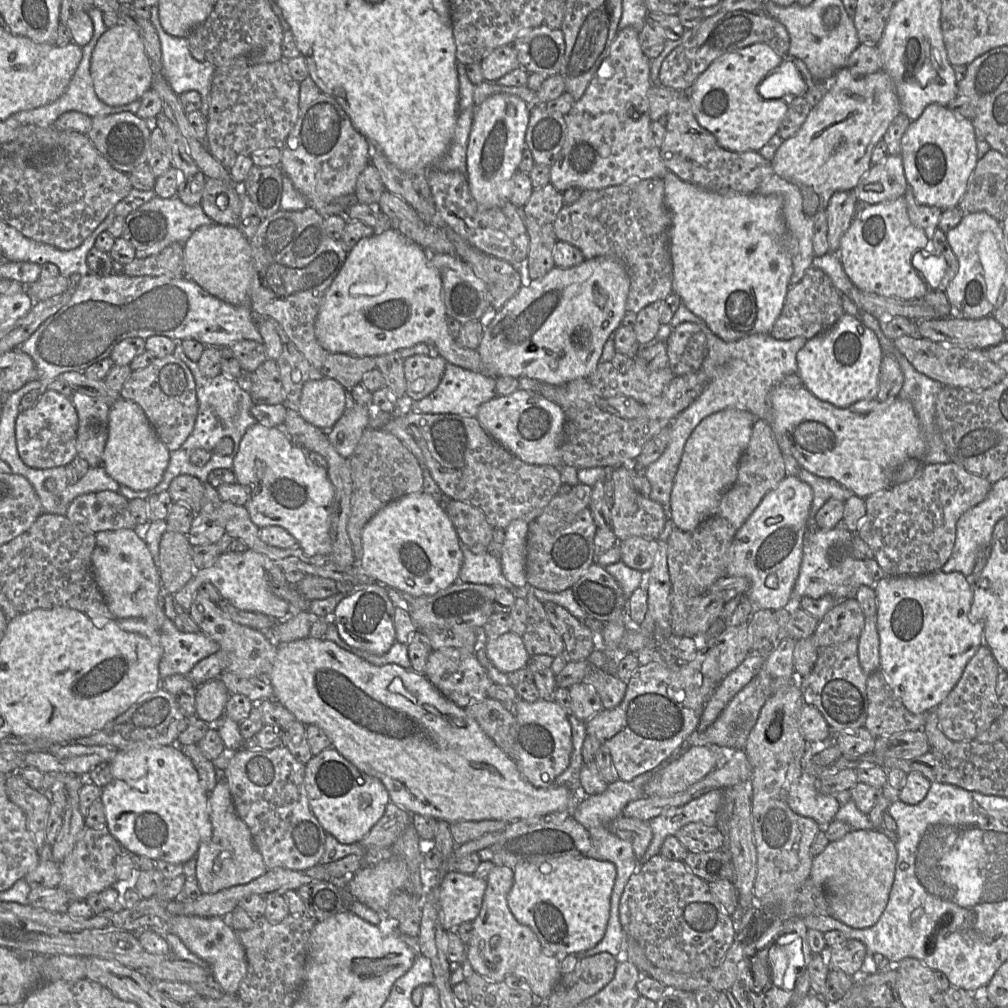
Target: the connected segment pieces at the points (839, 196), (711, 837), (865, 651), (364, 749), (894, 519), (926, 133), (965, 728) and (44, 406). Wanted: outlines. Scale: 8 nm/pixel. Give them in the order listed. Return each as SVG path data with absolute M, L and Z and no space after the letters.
M854 190L836 191L826 207L829 251L837 252L843 234L850 227L859 201Z
M689 823L678 830L675 837L690 852L710 852L723 848L724 837L716 826Z
M877 614L865 617L864 629L858 641L859 663L867 675L880 668L879 635L876 619Z
M308 636L284 644L278 644L269 682L273 687L273 698L280 702L297 721L305 726L315 725L319 727L329 738L331 747L335 748L359 771L379 779L387 789L390 800L408 811L411 815L420 814L435 818L438 821L446 821L449 824L458 821L480 820L502 820L511 823L543 816L552 812L569 812L572 815L574 808L584 797L582 793L575 793L565 785L552 784L544 788L533 786L522 775L515 761L496 745L482 730L477 721L466 713L465 708L457 706L454 702L444 697L424 674L417 673L412 669L404 669L394 663L376 666L339 647L331 640Z
M953 463L924 464L909 481L865 499L866 514L857 535L871 548L887 576L923 575L940 571L952 554L960 516L984 501L992 484Z
M937 103L927 105L920 117L911 121L903 134L901 157L906 179L920 204L935 206L942 210L957 207L967 190L969 179L978 161L976 134L971 120L952 112L946 106Z
M981 644L967 663L958 683L936 707L939 727L947 738L958 742L971 741L999 718L1005 709L996 692L999 670L988 645Z
M44 390L32 408L20 411L15 424L17 450L22 461L35 469L72 463L77 456L78 415L70 397Z

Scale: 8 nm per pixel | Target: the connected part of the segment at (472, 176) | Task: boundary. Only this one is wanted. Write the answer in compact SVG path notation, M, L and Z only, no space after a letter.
M494 94L475 106L467 145L466 177L473 198L484 209L499 207L509 201L510 179L518 171L525 148L530 107L520 97Z

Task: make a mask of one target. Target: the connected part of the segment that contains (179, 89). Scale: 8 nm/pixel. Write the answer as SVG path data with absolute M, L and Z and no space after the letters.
M158 6L151 7L150 22L153 24L161 45L163 75L171 86L172 90L180 95L187 91L197 91L201 96L201 113L207 118L210 106L210 91L215 67L209 62L199 62L190 53L187 37L171 36L164 31L160 20Z

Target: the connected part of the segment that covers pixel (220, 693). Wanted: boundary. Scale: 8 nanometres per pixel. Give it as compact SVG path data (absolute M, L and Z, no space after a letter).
M218 678L210 679L196 688L196 718L209 725L216 725L225 713L230 696L225 684Z

